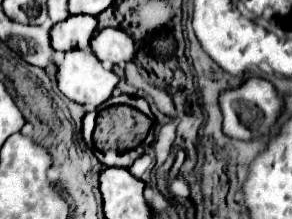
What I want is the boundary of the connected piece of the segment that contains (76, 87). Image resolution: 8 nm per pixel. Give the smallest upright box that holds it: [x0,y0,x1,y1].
[56,49,118,109]

